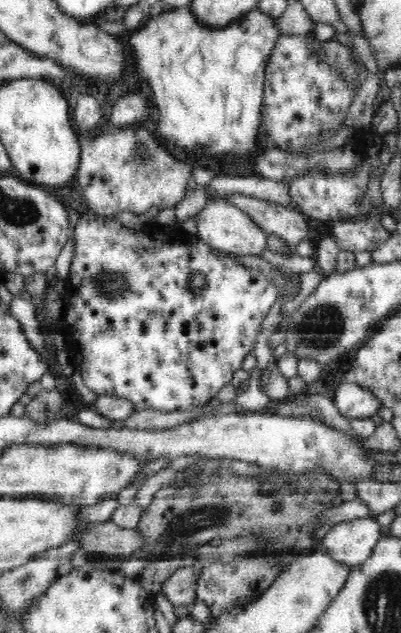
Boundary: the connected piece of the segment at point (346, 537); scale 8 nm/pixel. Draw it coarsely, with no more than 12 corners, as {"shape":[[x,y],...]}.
{"shape":[[374,517],[337,522],[320,542],[354,568],[383,536]]}

